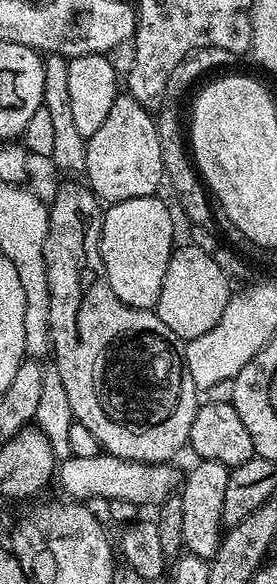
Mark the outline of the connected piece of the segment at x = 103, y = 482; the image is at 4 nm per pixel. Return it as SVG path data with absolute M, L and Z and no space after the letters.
M99 453L96 457L66 457L56 467L56 483L62 486L63 496L74 501L90 501L86 499L119 499L122 503L154 503L161 505L165 499L175 494L180 487L180 471L169 462L165 463L141 463L131 459L121 459L115 455Z

